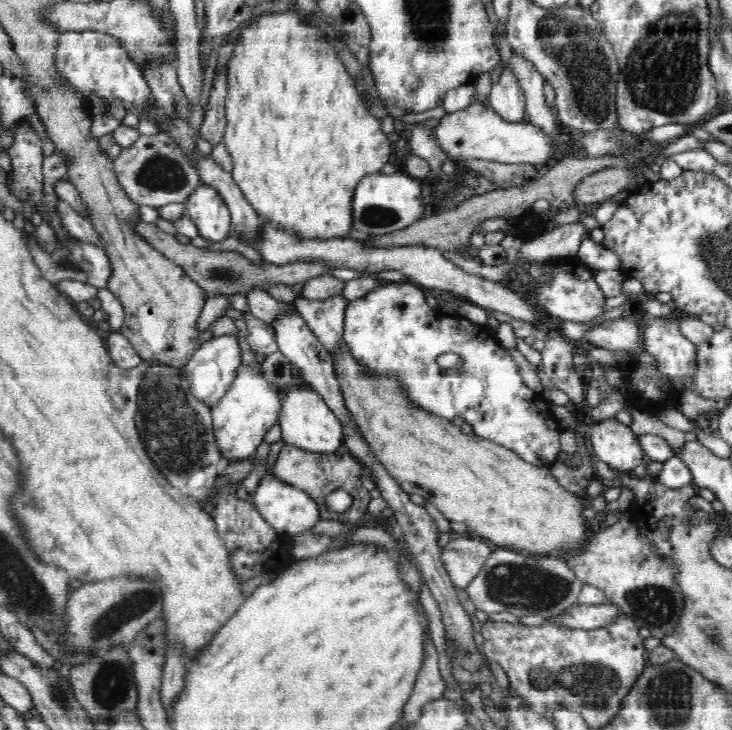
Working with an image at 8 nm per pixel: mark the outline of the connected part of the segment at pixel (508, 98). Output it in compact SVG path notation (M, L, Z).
M508 64L502 66L498 80L491 86L487 105L492 107L502 119L510 122L524 120L526 99L523 88Z

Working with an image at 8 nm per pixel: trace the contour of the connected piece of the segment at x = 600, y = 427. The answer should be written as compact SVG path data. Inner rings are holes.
M612 417L594 422L589 432L591 453L614 471L628 473L642 464L645 451L630 426Z

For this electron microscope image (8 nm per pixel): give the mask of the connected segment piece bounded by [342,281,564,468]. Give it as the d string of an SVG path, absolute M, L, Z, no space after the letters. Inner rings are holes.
M412 281L385 282L368 294L348 303L342 340L346 342L358 363L366 365L383 378L401 382L403 392L417 408L448 420L460 416L471 424L476 436L492 440L512 450L520 458L537 467L550 468L564 458L559 441L562 427L547 409L543 397L525 385L516 362L508 355L506 348L497 342L495 331L487 325L480 326L468 322L468 319L454 318L450 322L446 318L436 318L436 309L428 305L426 294L419 284ZM446 352L454 352L462 358L463 364L460 368L440 368L436 358Z

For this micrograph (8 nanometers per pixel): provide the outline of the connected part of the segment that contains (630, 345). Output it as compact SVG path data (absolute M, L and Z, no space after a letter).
M623 317L592 323L584 336L606 350L626 350L637 356L643 350L642 327Z

